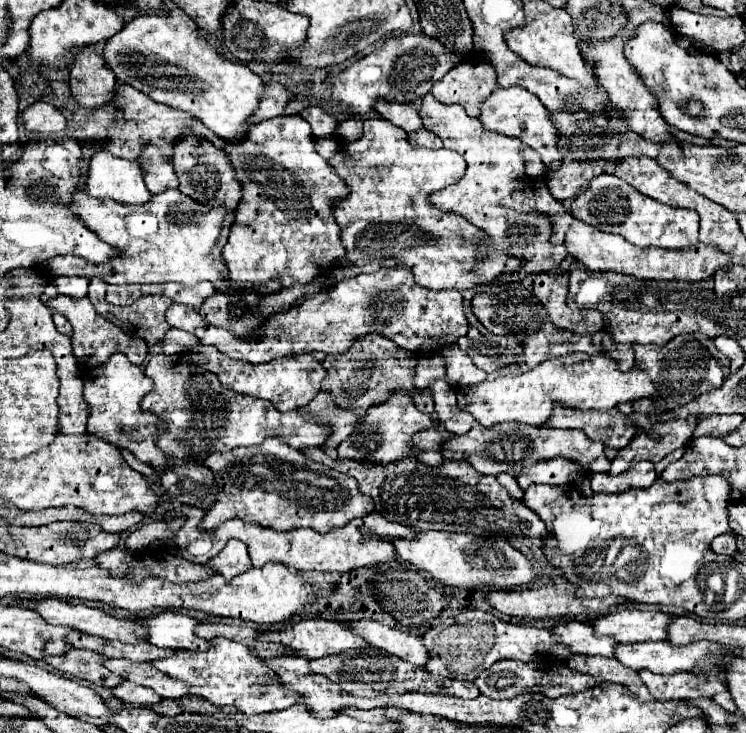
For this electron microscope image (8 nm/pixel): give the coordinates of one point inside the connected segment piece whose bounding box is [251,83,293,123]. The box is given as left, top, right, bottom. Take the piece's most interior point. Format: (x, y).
(276, 97)

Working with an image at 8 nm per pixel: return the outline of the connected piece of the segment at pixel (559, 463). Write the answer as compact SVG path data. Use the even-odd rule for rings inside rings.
M553 457L549 461L539 461L531 467L525 467L517 477L519 487L525 491L533 483L549 483L549 485L569 485L575 477L579 477L579 467L563 457Z

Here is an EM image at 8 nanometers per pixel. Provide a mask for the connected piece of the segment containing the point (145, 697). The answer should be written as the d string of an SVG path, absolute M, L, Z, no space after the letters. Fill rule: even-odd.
M125 681L119 687L115 687L113 693L117 699L121 699L127 705L155 705L155 703L163 701L163 697L155 695L155 691L151 691L147 687L139 687L131 681Z

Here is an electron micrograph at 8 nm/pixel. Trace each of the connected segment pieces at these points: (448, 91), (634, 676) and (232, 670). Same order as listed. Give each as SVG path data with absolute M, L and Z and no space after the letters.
M463 61L439 83L433 83L431 95L443 103L459 103L471 117L477 117L481 103L495 89L495 69L491 65Z
M575 655L573 659L567 661L567 667L589 673L593 677L607 679L611 683L625 685L639 701L651 701L653 697L649 695L645 683L639 679L637 671L631 671L631 667L623 667L617 659L607 659L607 657L589 657L589 655Z
M215 637L213 647L207 651L185 651L179 649L175 655L167 659L159 659L151 663L159 671L183 679L191 689L189 695L199 695L205 697L209 703L217 707L231 705L247 715L257 715L257 713L269 713L269 711L281 711L287 709L299 699L295 691L287 691L267 667L263 667L263 659L255 655L255 651L247 649L247 645L229 641L225 637Z

